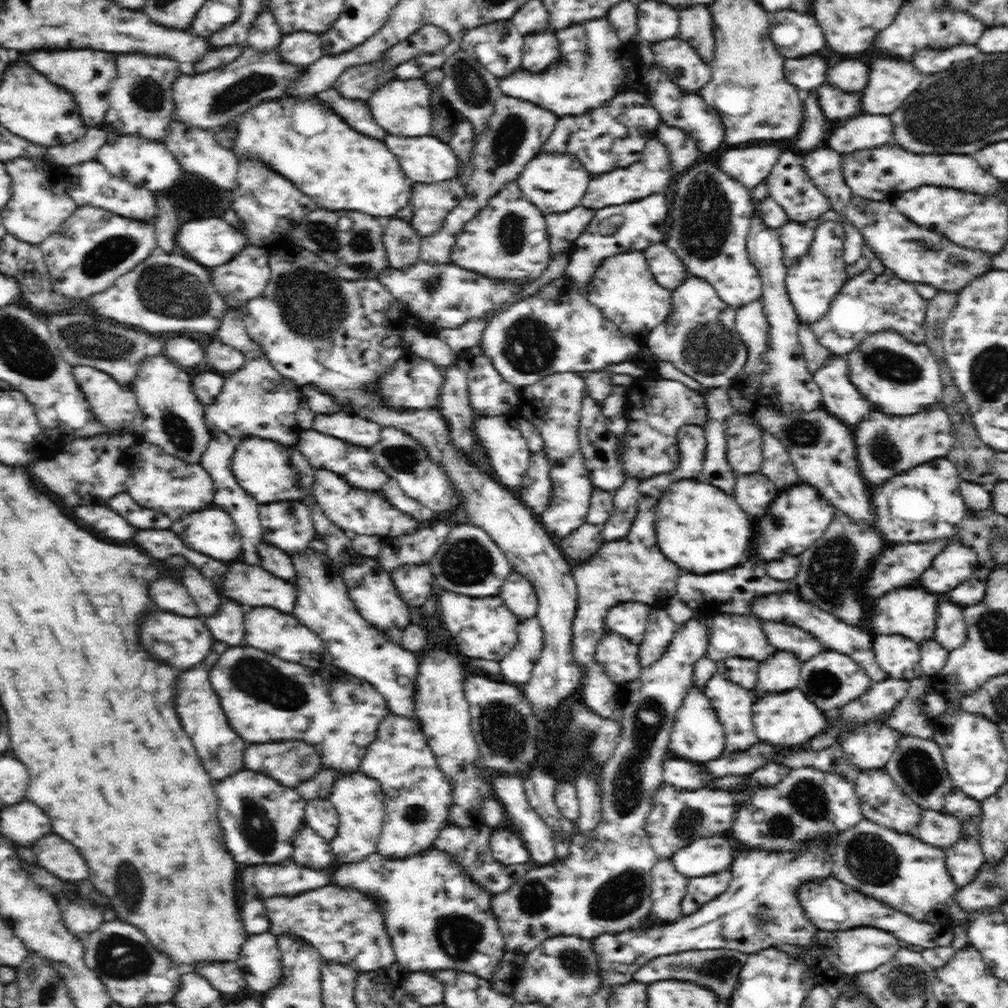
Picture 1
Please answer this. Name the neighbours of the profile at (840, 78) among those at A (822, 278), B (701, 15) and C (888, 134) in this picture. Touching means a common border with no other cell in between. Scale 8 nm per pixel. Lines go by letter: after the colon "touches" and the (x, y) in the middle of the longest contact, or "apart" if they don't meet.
A: apart
B: apart
C: apart

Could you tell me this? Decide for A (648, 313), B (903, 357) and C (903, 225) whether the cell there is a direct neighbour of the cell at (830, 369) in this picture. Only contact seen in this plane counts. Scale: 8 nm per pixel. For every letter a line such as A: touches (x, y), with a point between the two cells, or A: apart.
A: apart
B: touches (857, 386)
C: apart

